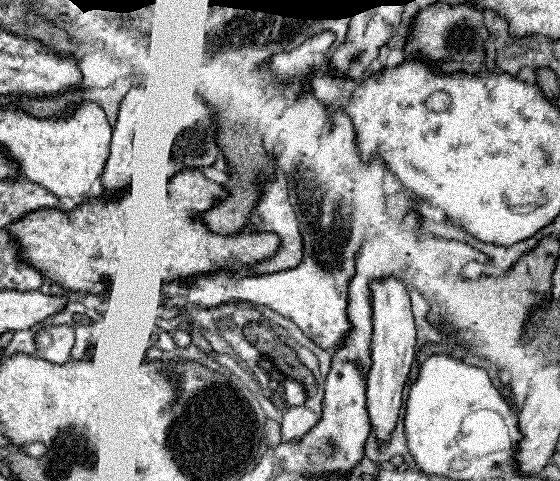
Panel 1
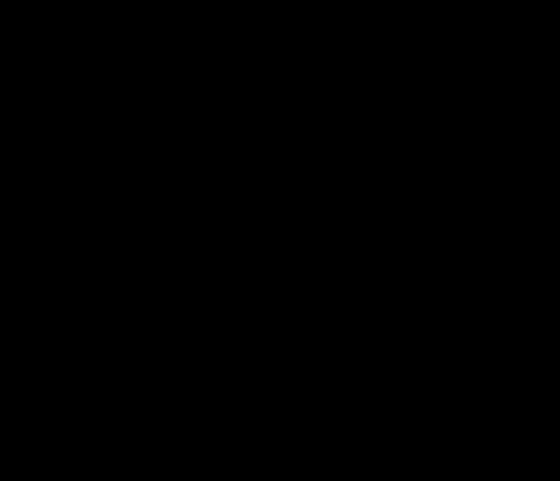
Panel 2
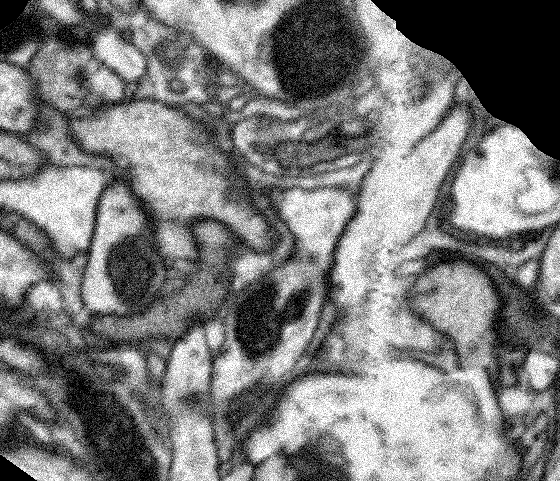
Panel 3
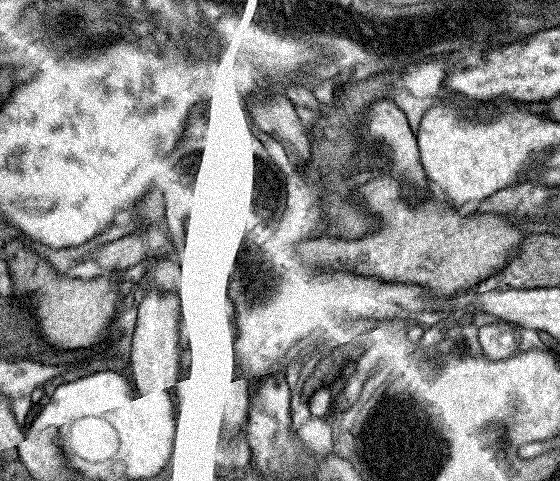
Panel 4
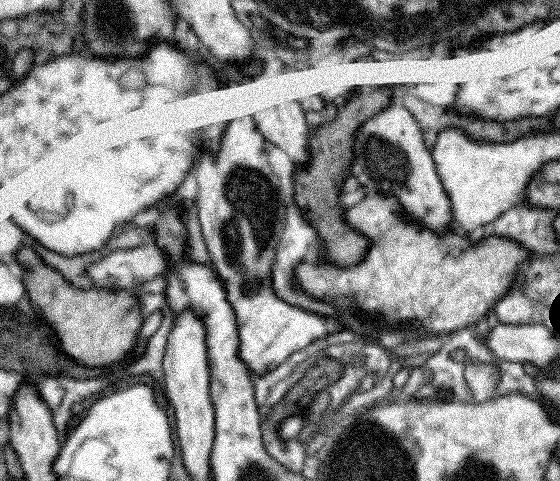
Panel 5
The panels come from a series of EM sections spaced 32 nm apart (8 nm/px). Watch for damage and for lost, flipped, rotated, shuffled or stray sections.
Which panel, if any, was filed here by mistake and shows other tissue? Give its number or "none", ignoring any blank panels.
none

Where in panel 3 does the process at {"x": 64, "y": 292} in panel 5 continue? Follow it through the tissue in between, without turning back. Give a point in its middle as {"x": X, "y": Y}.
{"x": 457, "y": 296}

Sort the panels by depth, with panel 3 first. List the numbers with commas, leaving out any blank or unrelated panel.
3, 5, 1, 4

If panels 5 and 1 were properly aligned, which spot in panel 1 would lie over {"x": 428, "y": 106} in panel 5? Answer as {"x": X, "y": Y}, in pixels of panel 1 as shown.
{"x": 109, "y": 86}

